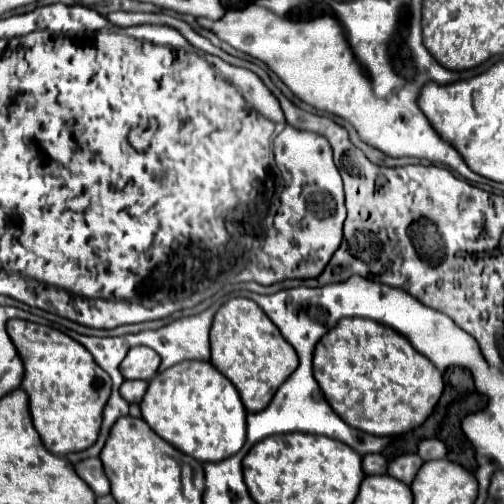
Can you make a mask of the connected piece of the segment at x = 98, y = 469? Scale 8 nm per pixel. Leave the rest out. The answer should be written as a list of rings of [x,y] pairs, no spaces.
[[[98,458],[80,460],[74,468],[76,468],[76,474],[94,490],[96,496],[110,494],[110,482],[108,482],[104,468],[102,468],[102,462]]]

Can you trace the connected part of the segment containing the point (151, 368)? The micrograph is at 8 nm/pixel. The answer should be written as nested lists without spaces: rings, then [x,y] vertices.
[[[136,346],[122,360],[120,372],[126,380],[152,380],[158,366],[160,366],[160,356],[154,350],[146,346]]]

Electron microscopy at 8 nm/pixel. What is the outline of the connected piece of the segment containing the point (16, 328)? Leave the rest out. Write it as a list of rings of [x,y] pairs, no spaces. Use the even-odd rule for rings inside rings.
[[[10,320],[6,330],[24,362],[22,390],[28,394],[32,422],[44,446],[60,456],[90,448],[98,438],[102,408],[110,396],[110,376],[82,344],[50,326]]]

